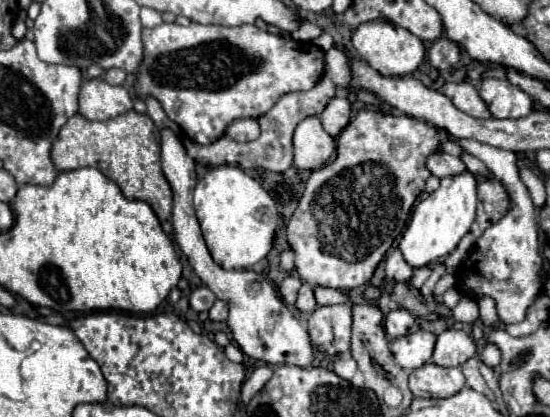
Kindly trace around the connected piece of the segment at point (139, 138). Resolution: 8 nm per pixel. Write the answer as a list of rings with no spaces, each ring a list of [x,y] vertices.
[[[132,109],[108,121],[88,121],[76,113],[60,129],[58,139],[52,145],[52,161],[58,171],[80,167],[100,169],[108,179],[120,185],[124,197],[152,205],[162,229],[172,235],[172,189],[160,169],[160,133],[148,115]]]

